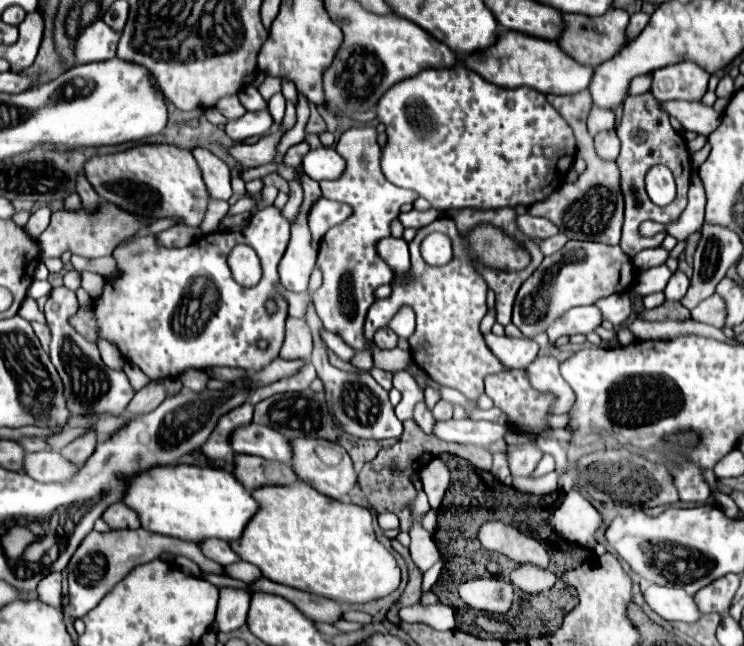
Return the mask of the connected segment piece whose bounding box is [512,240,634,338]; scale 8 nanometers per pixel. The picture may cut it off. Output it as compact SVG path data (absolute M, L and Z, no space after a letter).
M570 240L570 242L566 242L566 246L560 250L560 252L556 252L556 254L552 254L552 256L546 256L544 260L542 260L542 264L534 270L534 274L526 280L526 284L522 284L522 288L518 290L518 300L514 302L514 314L512 314L512 322L514 322L514 326L518 326L520 328L520 332L526 336L526 338L534 338L536 334L540 334L540 332L544 332L546 330L546 326L552 322L552 320L556 320L562 312L566 312L568 308L574 308L574 306L588 306L588 304L594 304L596 300L600 300L600 298L606 298L606 296L610 296L610 294L614 294L614 292L618 292L618 282L624 278L624 286L620 288L620 290L624 290L624 288L628 288L630 284L632 284L632 278L634 278L634 274L632 274L632 262L630 262L630 258L620 250L620 246L608 246L608 244L598 244L598 242L580 242L580 240Z

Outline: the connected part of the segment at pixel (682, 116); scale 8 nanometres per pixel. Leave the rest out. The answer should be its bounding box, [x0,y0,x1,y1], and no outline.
[662,102,722,136]

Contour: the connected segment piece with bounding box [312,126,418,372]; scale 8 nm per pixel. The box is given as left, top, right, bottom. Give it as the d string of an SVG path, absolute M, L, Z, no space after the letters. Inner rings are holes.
M372 126L364 128L350 128L344 132L336 144L338 154L344 156L346 160L346 170L342 172L340 178L336 180L322 180L320 190L322 196L328 200L340 200L352 206L352 216L344 220L342 224L330 228L322 242L320 242L320 252L318 252L318 266L324 274L322 286L312 294L316 312L328 328L328 332L338 334L348 346L354 350L364 350L372 348L374 350L374 366L396 372L404 370L410 360L410 352L394 348L394 350L380 350L376 346L368 346L364 338L364 318L374 302L374 292L382 284L390 284L394 280L394 272L390 266L380 258L376 252L376 244L384 238L390 236L390 224L394 218L400 214L400 206L406 202L414 202L418 194L414 190L404 190L394 184L390 184L380 168L380 158L382 158L382 148L378 144L378 132ZM360 156L366 156L366 164L360 162Z

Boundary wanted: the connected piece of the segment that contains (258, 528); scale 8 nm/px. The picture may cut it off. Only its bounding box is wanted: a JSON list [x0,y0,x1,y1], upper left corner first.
[230,480,400,604]

